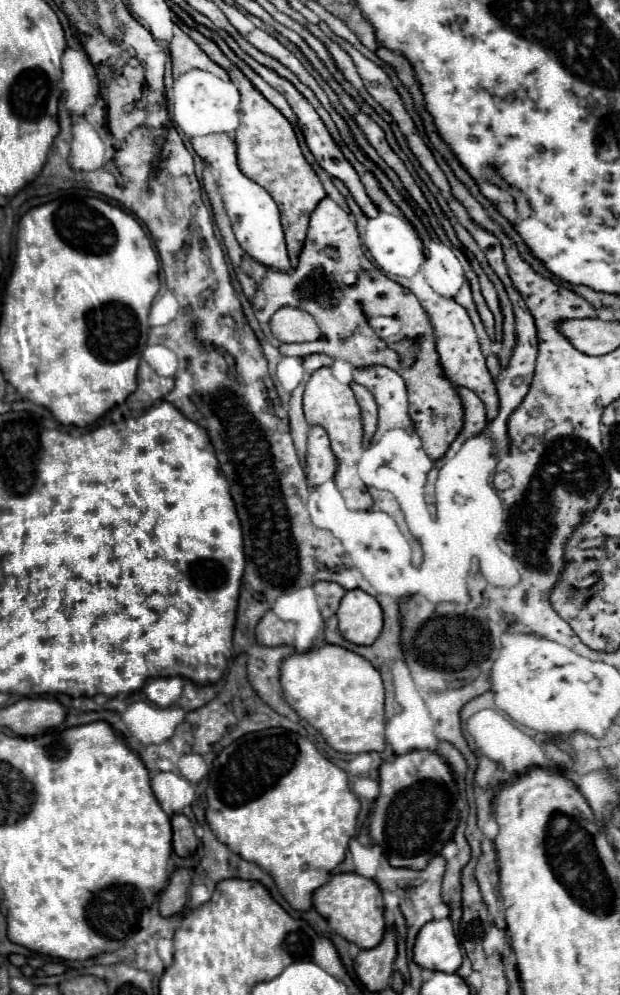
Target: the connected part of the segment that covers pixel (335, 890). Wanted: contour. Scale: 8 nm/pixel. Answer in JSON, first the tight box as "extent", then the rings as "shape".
{"extent":[314,873,384,949],"shape":[[[338,873],[326,885],[314,891],[314,909],[328,921],[328,925],[346,941],[360,945],[360,949],[372,949],[384,937],[384,903],[382,891],[372,881],[358,873]]]}

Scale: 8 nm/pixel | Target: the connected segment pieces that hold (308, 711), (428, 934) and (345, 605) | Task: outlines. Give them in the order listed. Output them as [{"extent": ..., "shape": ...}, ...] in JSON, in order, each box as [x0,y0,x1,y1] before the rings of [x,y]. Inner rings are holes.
[{"extent":[282,645,386,753],"shape":[[[324,645],[320,649],[308,651],[308,653],[294,653],[282,663],[282,689],[288,705],[314,729],[320,731],[324,741],[338,753],[370,753],[378,751],[382,753],[386,747],[384,741],[384,685],[380,679],[380,673],[372,667],[370,661],[364,657],[336,647],[336,645]]]},{"extent":[414,919,462,973],"shape":[[[450,919],[426,923],[414,943],[414,963],[430,971],[456,973],[462,965],[462,953]]]},{"extent":[336,589,382,645],"shape":[[[360,589],[346,591],[336,617],[340,635],[354,645],[372,645],[382,631],[382,609],[378,601]]]}]

